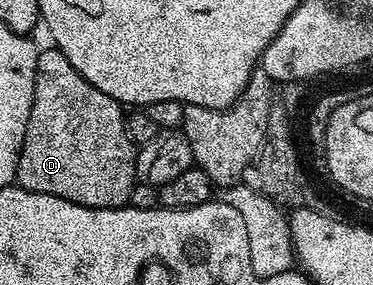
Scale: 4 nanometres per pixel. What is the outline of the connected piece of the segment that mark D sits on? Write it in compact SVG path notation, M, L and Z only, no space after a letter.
M48 45L48 48L41 50L36 56L36 76L34 77L34 101L30 105L30 121L26 125L26 133L24 134L24 144L20 150L18 157L18 169L16 170L16 183L21 187L25 187L28 191L34 193L46 193L54 197L62 197L71 203L77 203L83 207L114 207L123 208L128 202L131 195L131 189L138 182L136 177L136 152L134 141L126 133L125 108L114 97L106 97L106 93L102 93L102 89L94 89L94 85L90 85L90 81L86 81L86 77L82 77L82 73L78 73L78 69L74 69L74 65L70 65L70 61L66 61L66 57L61 51L57 51L55 46Z

